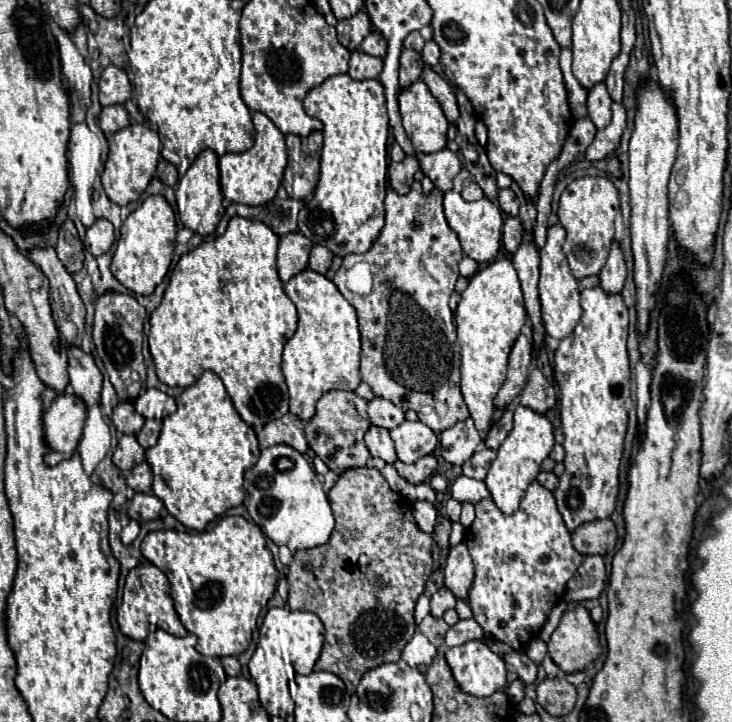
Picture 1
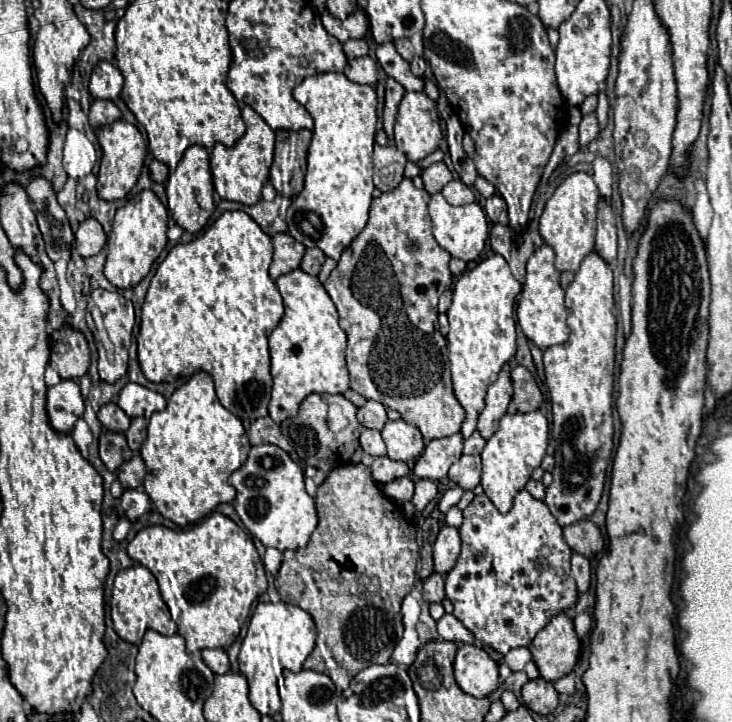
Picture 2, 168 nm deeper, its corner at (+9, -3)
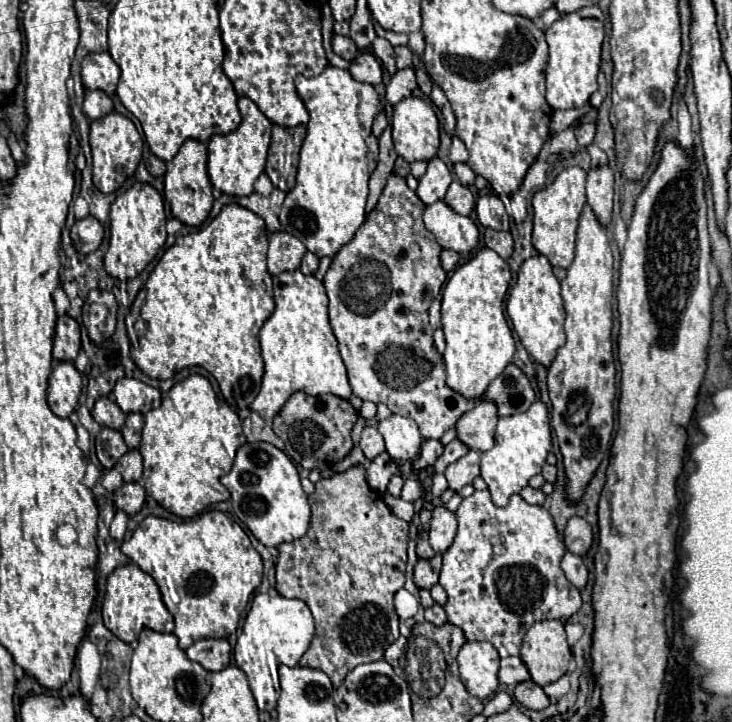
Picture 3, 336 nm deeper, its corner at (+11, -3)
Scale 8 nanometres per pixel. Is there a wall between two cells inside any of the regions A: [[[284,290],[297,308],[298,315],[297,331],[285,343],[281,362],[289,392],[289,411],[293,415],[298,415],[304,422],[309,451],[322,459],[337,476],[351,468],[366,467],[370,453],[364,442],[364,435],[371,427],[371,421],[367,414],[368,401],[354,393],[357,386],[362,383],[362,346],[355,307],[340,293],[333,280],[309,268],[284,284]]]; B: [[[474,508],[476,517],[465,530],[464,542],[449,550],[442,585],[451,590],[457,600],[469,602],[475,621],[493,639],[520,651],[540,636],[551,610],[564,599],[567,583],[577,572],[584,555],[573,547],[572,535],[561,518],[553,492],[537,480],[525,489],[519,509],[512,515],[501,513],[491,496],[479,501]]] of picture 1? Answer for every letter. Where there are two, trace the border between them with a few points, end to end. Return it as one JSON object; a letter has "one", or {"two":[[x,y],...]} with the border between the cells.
{"A":{"two":[[353,391],[344,389],[327,390],[318,399],[314,415],[304,422]]},"B":{"two":[[464,542],[474,568],[472,584],[468,591],[468,600]]}}

